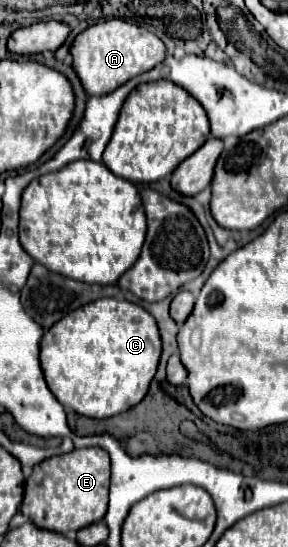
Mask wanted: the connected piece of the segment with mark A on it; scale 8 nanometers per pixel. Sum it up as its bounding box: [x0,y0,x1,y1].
[71,19,165,95]

